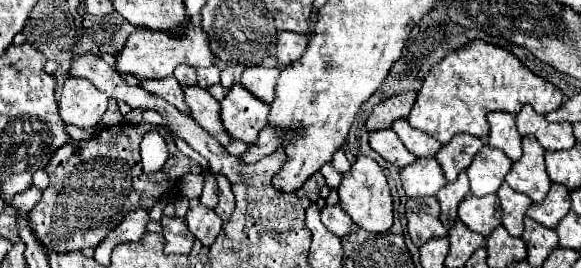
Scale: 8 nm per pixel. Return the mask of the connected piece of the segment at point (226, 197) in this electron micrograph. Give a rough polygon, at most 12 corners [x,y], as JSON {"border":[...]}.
{"border":[[216,175],[220,201],[216,213],[226,223],[234,211],[234,195],[224,175]]}

